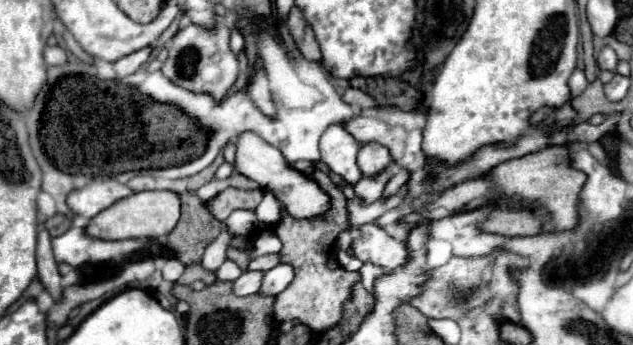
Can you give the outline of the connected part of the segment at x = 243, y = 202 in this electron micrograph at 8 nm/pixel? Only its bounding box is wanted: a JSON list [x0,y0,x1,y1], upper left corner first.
[207,188,263,222]

